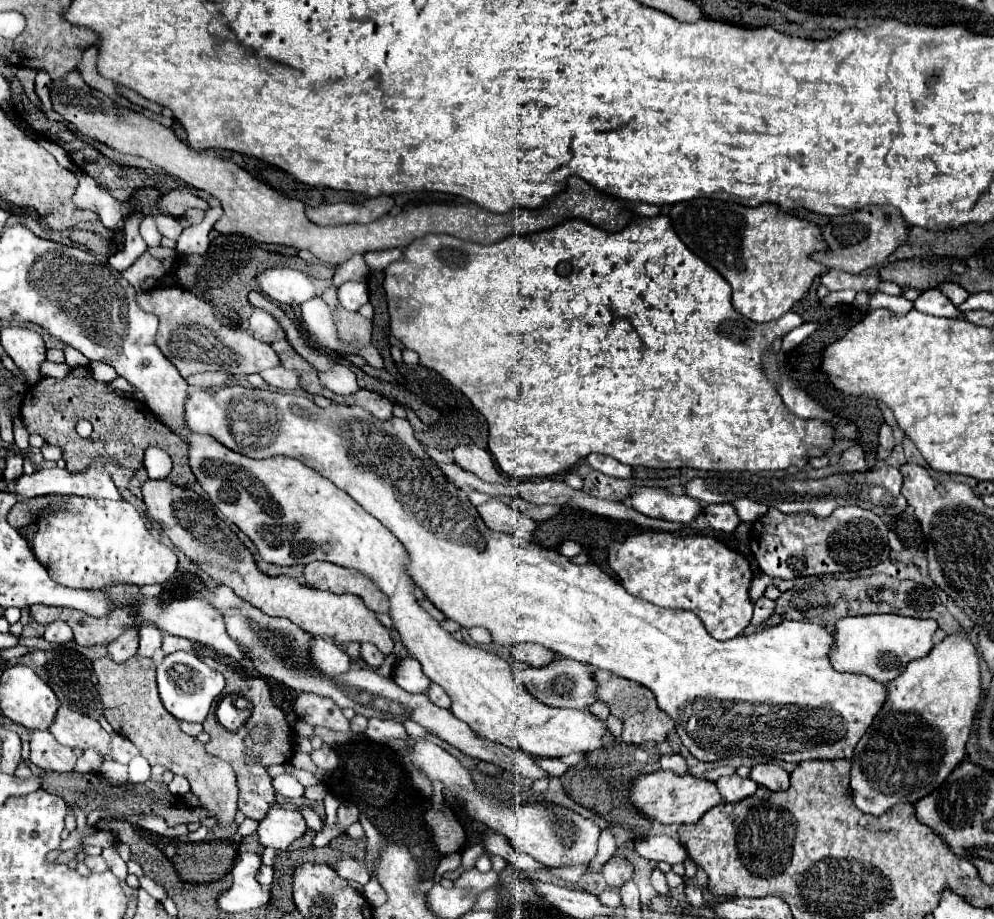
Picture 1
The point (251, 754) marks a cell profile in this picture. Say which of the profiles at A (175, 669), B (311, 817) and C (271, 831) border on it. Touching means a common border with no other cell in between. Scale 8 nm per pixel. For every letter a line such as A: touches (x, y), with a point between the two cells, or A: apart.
A: touches (213, 668)
B: apart
C: touches (267, 812)

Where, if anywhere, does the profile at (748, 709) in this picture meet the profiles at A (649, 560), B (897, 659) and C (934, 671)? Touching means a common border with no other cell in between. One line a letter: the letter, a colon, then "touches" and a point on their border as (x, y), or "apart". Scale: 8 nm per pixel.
A: touches (673, 608)
B: touches (848, 671)
C: touches (871, 722)

